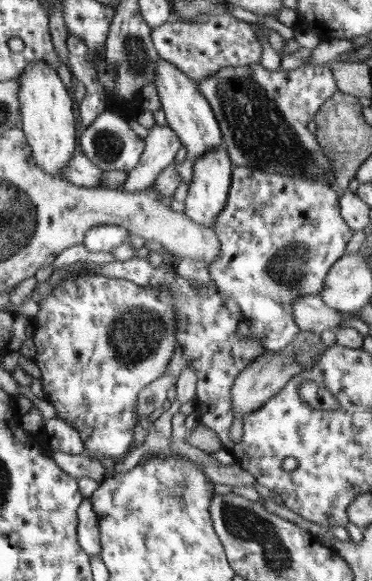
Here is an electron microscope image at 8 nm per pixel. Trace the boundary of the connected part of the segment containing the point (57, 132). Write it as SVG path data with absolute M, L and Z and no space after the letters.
M39 61L27 65L19 76L19 110L21 112L20 130L25 135L32 150L33 158L41 170L61 178L63 167L73 157L77 146L77 130L75 130L75 99L70 96L59 76L58 70Z

